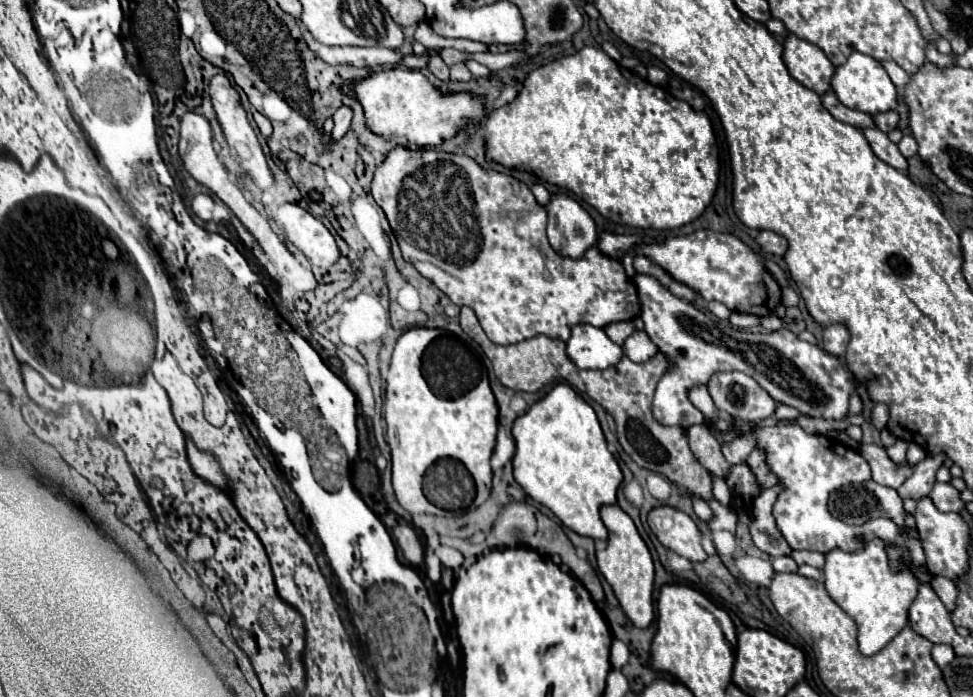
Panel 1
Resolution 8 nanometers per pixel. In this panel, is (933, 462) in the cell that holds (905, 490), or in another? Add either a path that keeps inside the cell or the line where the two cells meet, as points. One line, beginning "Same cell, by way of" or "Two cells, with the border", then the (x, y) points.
Same cell, by way of (924, 467)

